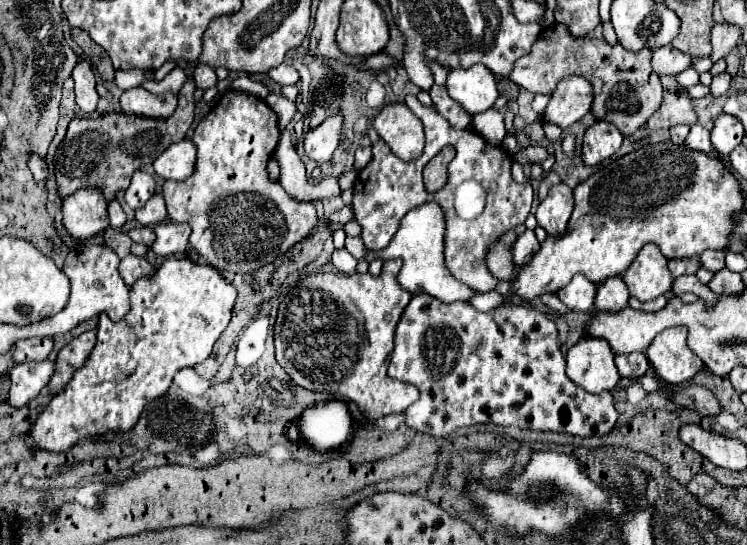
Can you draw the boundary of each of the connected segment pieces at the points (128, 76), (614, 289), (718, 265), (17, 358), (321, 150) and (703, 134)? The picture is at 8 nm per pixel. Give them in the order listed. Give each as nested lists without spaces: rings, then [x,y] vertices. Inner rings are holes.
[[[116,71],[116,85],[120,89],[132,89],[132,87],[138,87],[142,79],[148,79],[148,73],[144,71]]]
[[[608,277],[596,285],[596,301],[594,307],[598,311],[616,311],[628,307],[628,287],[620,277]]]
[[[706,249],[706,251],[700,255],[700,263],[702,263],[708,271],[716,273],[716,271],[720,271],[720,269],[724,267],[724,255],[726,255],[726,251],[722,251],[722,249]]]
[[[30,337],[16,341],[12,349],[14,363],[24,361],[44,361],[52,351],[52,339],[50,337]]]
[[[332,115],[316,129],[310,129],[304,137],[304,151],[306,157],[314,159],[316,163],[326,163],[332,159],[342,137],[342,117]]]
[[[696,123],[696,125],[690,127],[690,133],[688,133],[688,137],[686,137],[684,143],[690,149],[696,149],[696,151],[702,151],[702,153],[708,153],[708,155],[714,153],[714,147],[710,143],[710,131],[704,125],[700,125],[700,123]]]

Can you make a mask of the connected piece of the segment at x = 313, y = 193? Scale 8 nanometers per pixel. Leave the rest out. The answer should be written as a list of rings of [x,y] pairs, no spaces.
[[[288,129],[282,131],[278,147],[274,151],[274,157],[276,157],[278,165],[280,165],[280,185],[290,193],[290,197],[316,201],[316,199],[334,197],[334,195],[342,193],[340,187],[338,187],[338,179],[336,177],[320,179],[318,185],[308,183],[304,163],[302,163],[300,155],[294,149],[292,133]]]

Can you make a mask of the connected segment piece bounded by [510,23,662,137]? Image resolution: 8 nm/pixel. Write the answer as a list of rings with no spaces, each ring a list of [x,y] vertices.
[[[556,23],[544,29],[530,53],[516,61],[510,79],[532,93],[552,93],[562,77],[580,75],[594,87],[594,117],[614,123],[620,133],[628,137],[640,129],[662,103],[662,85],[650,67],[650,55],[650,49],[632,53],[620,43],[608,45],[606,39],[574,37],[566,25]]]

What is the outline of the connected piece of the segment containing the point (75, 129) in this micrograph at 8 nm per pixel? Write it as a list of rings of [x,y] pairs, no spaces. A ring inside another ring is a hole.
[[[192,79],[182,85],[178,91],[178,107],[168,119],[148,119],[126,113],[74,117],[52,161],[60,197],[68,197],[84,187],[94,187],[100,189],[108,201],[112,201],[116,193],[126,191],[136,169],[148,167],[164,149],[186,137],[194,119],[194,89],[196,85]]]

